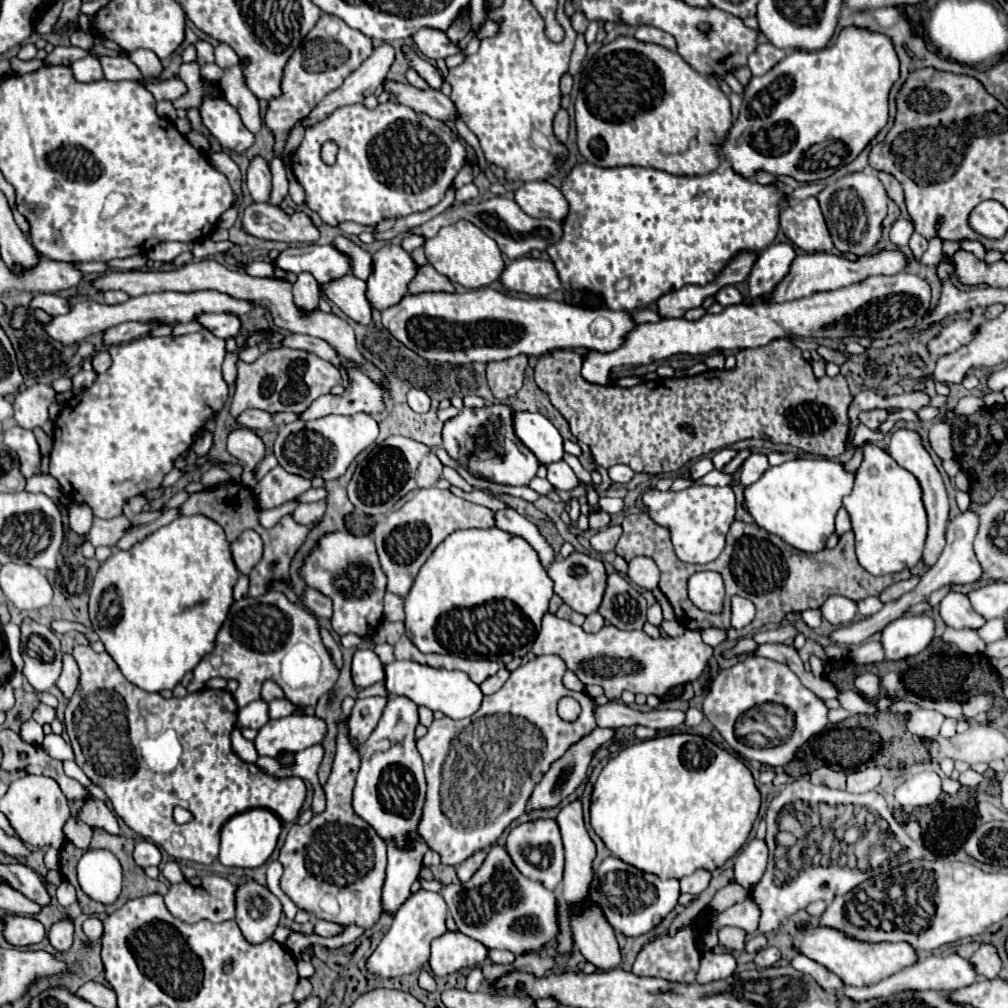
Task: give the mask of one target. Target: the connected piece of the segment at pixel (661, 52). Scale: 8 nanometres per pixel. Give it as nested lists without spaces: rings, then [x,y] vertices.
[[[617,36],[613,42],[601,46],[597,50],[597,54],[587,62],[585,70],[583,70],[583,78],[581,78],[581,90],[577,94],[575,100],[575,126],[577,126],[577,146],[581,156],[601,168],[613,168],[613,166],[643,166],[643,168],[655,168],[655,170],[663,170],[669,174],[677,174],[677,176],[697,176],[697,174],[709,174],[713,172],[713,168],[719,166],[719,154],[717,154],[717,146],[723,142],[723,138],[727,136],[729,128],[731,128],[731,106],[727,96],[719,90],[717,84],[709,82],[703,74],[699,74],[697,70],[693,70],[677,52],[667,50],[659,44],[649,44],[649,42],[639,42],[633,36]]]

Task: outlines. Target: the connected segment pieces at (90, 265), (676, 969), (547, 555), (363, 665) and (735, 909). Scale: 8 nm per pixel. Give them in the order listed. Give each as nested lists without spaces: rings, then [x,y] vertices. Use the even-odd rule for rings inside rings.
[[[81,262],[75,266],[85,274],[105,274],[109,270],[109,264],[105,264],[105,262],[85,262],[85,264]]]
[[[697,916],[691,924],[679,928],[675,934],[661,936],[637,954],[635,964],[633,964],[633,974],[637,976],[653,976],[653,978],[665,978],[665,980],[675,980],[675,982],[695,982],[697,970],[699,970],[699,960],[701,960],[701,950],[699,950],[699,936],[707,928],[707,918]]]
[[[503,508],[503,510],[497,510],[495,512],[495,526],[513,534],[513,536],[521,536],[525,538],[539,554],[539,560],[541,564],[547,568],[553,560],[553,550],[551,546],[545,542],[545,538],[539,534],[537,526],[527,520],[525,516],[521,516],[519,512],[515,512],[513,508]]]
[[[361,648],[353,656],[353,682],[359,688],[373,686],[375,682],[383,682],[383,664],[379,656],[371,648]]]
[[[747,898],[741,904],[735,904],[731,908],[727,908],[725,912],[717,914],[715,918],[717,928],[723,926],[739,926],[743,930],[747,930],[747,934],[757,932],[759,926],[759,906],[755,906],[755,902],[751,902],[751,898]]]

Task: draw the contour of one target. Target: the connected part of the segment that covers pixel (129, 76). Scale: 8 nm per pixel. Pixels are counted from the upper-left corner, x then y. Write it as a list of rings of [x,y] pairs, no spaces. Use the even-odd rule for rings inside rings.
[[[105,56],[99,62],[103,66],[103,72],[105,72],[107,80],[141,80],[143,78],[139,68],[127,58],[121,58],[121,56],[107,58]]]

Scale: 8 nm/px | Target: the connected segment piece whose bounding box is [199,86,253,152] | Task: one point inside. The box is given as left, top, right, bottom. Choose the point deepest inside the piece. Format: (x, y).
(222, 120)

